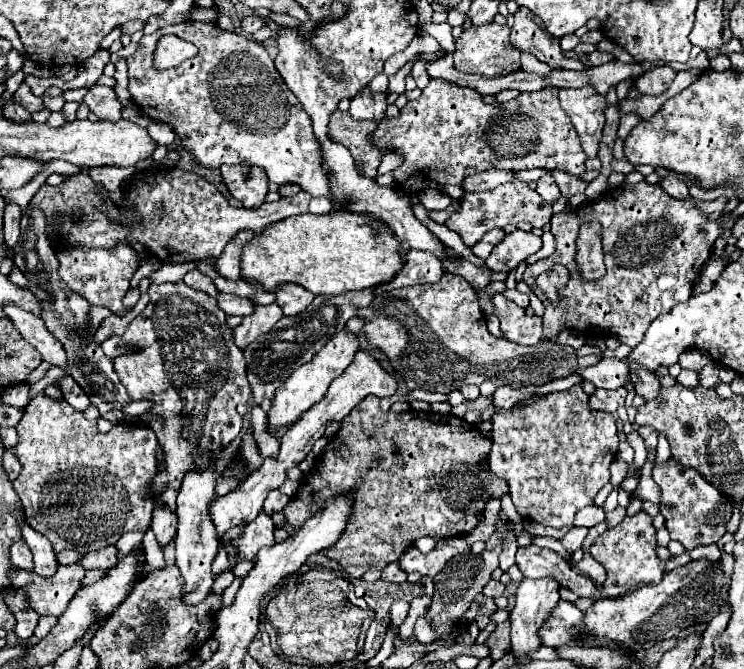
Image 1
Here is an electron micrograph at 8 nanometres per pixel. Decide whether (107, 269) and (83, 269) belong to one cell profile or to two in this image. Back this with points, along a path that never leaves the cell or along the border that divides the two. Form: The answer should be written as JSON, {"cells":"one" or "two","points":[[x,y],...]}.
{"cells":"one","points":[[95,270]]}

